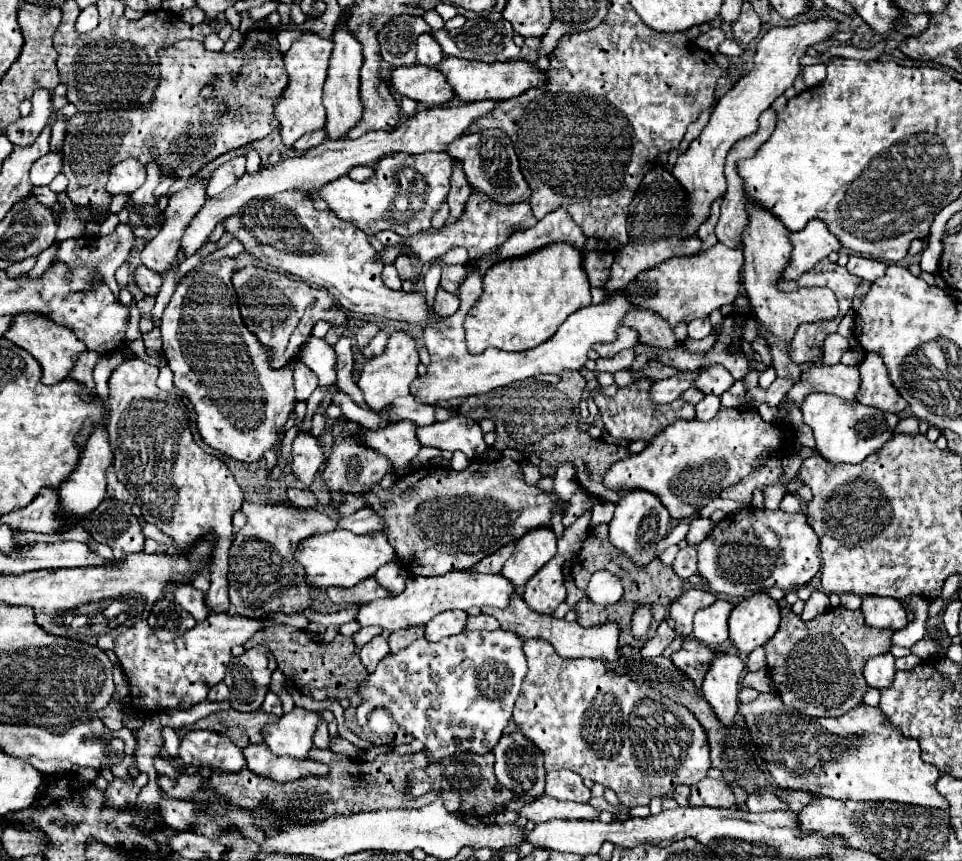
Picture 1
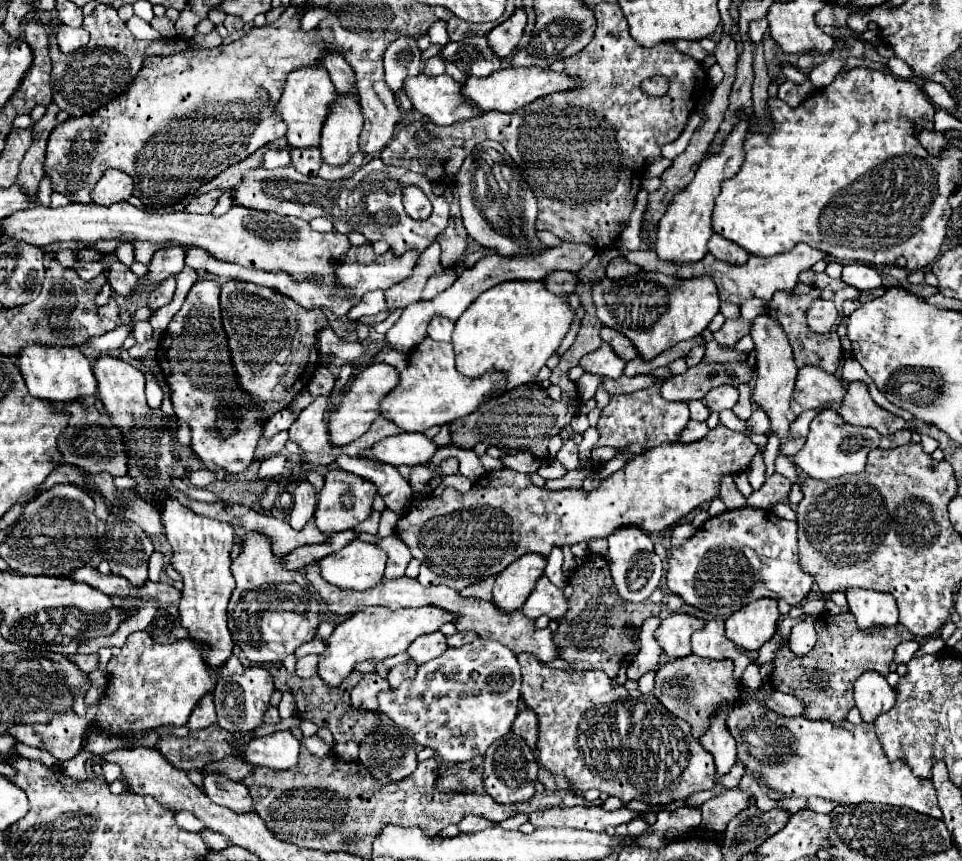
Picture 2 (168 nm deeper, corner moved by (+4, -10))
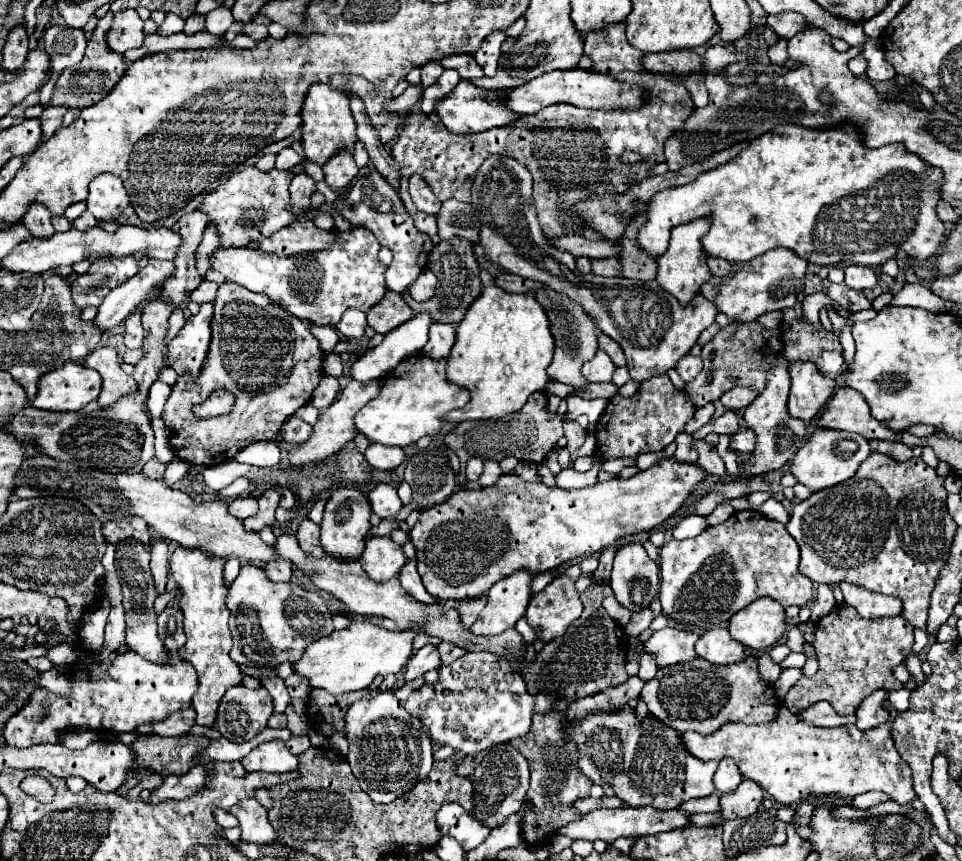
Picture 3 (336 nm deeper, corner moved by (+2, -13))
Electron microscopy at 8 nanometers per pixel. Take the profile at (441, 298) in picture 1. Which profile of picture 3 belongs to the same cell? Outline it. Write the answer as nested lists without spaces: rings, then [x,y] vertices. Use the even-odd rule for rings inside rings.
[[[436,322],[430,326],[430,340],[422,352],[430,358],[444,358],[450,354],[452,346],[454,346],[454,336],[456,336],[454,324]]]

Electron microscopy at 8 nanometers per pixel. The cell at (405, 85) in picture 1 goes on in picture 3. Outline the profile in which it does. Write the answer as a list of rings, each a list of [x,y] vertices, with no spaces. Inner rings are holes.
[[[460,80],[458,86],[446,94],[442,100],[436,102],[434,106],[436,114],[440,116],[442,124],[454,132],[454,134],[474,134],[474,132],[482,132],[488,128],[496,128],[496,126],[506,126],[512,124],[514,120],[520,118],[520,114],[506,110],[500,102],[498,102],[498,92],[490,92],[490,90],[480,90],[476,88],[472,82],[468,80]]]

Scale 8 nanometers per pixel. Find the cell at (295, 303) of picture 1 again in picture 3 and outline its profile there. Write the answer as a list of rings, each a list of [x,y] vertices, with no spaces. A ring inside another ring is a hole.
[[[232,282],[220,284],[214,300],[210,358],[206,358],[206,366],[202,368],[198,382],[194,382],[194,378],[182,376],[176,380],[162,414],[170,430],[170,448],[174,450],[174,454],[190,464],[216,466],[220,462],[232,460],[242,448],[246,448],[252,442],[278,440],[278,430],[282,428],[282,422],[286,422],[286,418],[290,418],[298,408],[310,402],[310,396],[322,378],[324,352],[320,350],[318,340],[314,338],[310,328],[310,322],[300,320],[294,314],[288,314],[280,304],[272,302],[264,294],[250,292]],[[218,388],[228,390],[234,396],[232,412],[216,418],[196,418],[192,406],[204,402]]]

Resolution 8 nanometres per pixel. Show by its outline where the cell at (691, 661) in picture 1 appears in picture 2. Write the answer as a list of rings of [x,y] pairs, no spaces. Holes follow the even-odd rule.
[[[688,655],[662,665],[654,677],[654,695],[676,717],[684,719],[692,727],[692,735],[700,739],[710,725],[710,717],[718,707],[740,705],[740,683],[734,679],[734,663],[730,659],[714,661],[698,655]]]

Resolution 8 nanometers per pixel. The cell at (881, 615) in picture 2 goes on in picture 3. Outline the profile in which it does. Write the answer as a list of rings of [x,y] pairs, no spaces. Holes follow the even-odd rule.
[[[842,582],[840,590],[844,594],[846,604],[856,608],[858,614],[862,618],[868,618],[868,620],[884,618],[884,616],[892,618],[892,616],[898,616],[900,610],[902,610],[902,602],[894,596],[876,594],[876,592],[870,592],[862,586],[854,586],[854,584],[848,584],[848,582]]]

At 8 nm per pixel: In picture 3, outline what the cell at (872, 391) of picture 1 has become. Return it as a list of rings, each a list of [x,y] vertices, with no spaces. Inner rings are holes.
[[[840,388],[830,398],[824,414],[818,420],[818,426],[856,432],[868,440],[898,440],[900,436],[898,432],[886,428],[886,424],[872,418],[866,398],[852,388]]]

